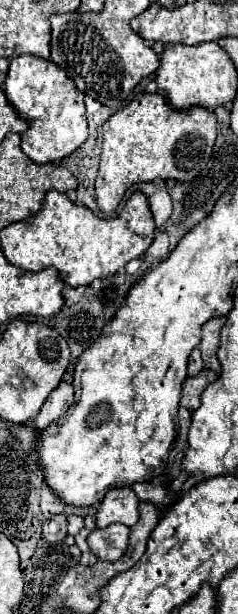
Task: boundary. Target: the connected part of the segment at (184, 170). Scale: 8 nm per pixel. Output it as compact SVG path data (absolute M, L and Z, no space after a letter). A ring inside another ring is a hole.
M141 92L137 94L123 110L115 112L105 124L103 124L103 152L101 152L101 166L99 174L95 178L95 194L97 194L97 206L105 212L111 214L117 204L121 202L125 190L137 182L155 182L157 178L163 180L193 180L199 176L199 172L207 166L209 156L213 152L217 136L217 122L215 114L209 112L207 108L193 106L189 110L175 110L171 104L161 94L149 94Z

